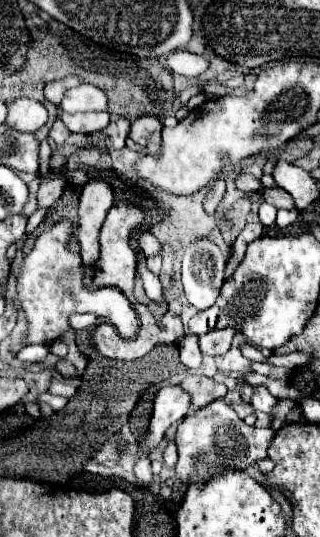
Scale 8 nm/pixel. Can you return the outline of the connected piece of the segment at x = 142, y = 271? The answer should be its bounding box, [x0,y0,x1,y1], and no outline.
[137,257,161,301]

